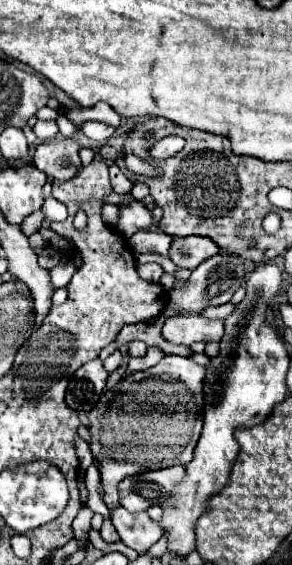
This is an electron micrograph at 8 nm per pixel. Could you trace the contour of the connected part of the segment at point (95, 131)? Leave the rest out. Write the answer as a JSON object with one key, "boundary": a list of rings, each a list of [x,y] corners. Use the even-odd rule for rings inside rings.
{"boundary":[[[86,121],[82,125],[82,133],[88,137],[88,139],[94,139],[98,143],[104,143],[108,137],[112,137],[116,133],[114,127],[106,125],[106,123],[96,123],[96,121]]]}

